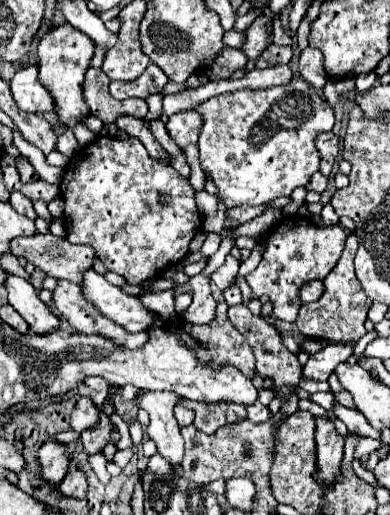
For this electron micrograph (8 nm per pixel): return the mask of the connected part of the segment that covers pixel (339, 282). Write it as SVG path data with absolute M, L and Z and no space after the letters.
M351 233L347 237L343 255L339 259L339 263L333 267L333 271L325 277L325 293L319 301L315 303L305 303L299 311L299 317L295 321L297 329L313 339L327 339L327 341L351 341L357 343L367 329L363 327L365 319L367 319L367 311L371 307L371 299L365 295L359 279L355 277L355 269L353 269L353 259L357 253L357 237Z

